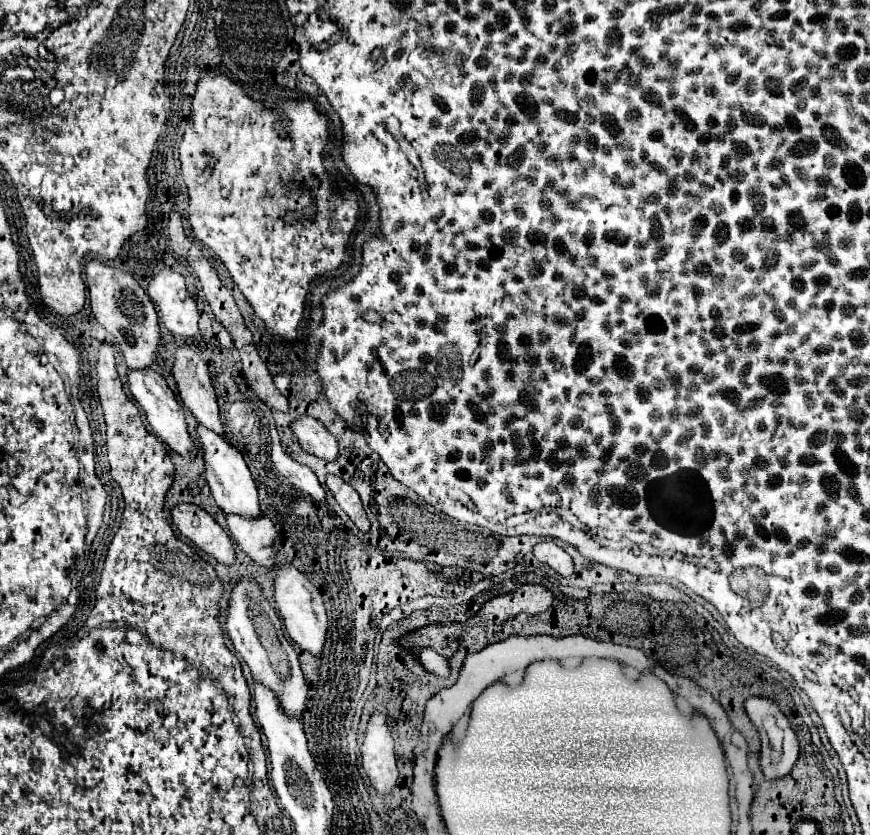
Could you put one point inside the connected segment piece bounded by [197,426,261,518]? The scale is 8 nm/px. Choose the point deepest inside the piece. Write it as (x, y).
(231, 483)

